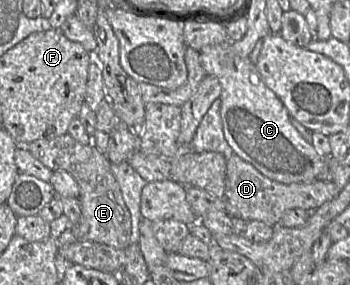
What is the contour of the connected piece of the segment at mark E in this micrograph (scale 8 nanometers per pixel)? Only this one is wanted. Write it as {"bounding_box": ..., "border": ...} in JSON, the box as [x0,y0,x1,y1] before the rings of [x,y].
{"bounding_box":[27,133,131,249],"border":[[[68,133],[50,140],[35,140],[28,145],[27,149],[44,166],[51,171],[65,170],[77,182],[79,186],[79,200],[81,216],[78,223],[72,226],[77,241],[91,241],[111,246],[116,249],[125,249],[130,245],[131,215],[123,200],[120,187],[110,170],[111,163],[93,144],[83,145],[72,138]]]}

